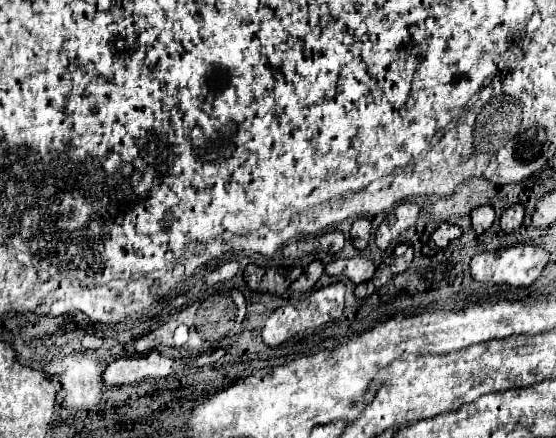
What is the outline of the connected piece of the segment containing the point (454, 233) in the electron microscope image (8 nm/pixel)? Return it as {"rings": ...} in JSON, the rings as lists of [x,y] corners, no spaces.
{"rings":[[[443,223],[443,225],[433,233],[433,241],[435,241],[435,245],[441,249],[441,247],[447,247],[447,245],[449,245],[453,239],[457,239],[459,235],[461,235],[461,227]]]}

